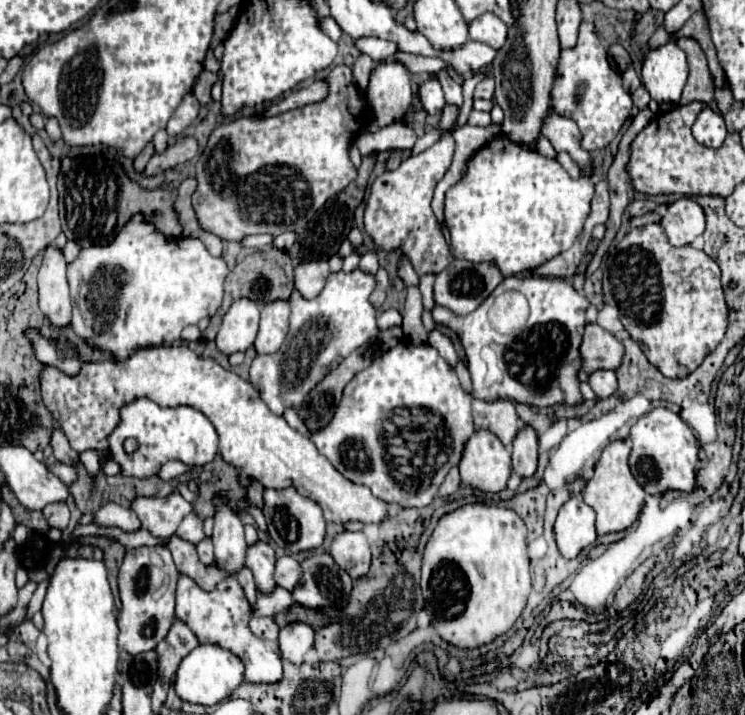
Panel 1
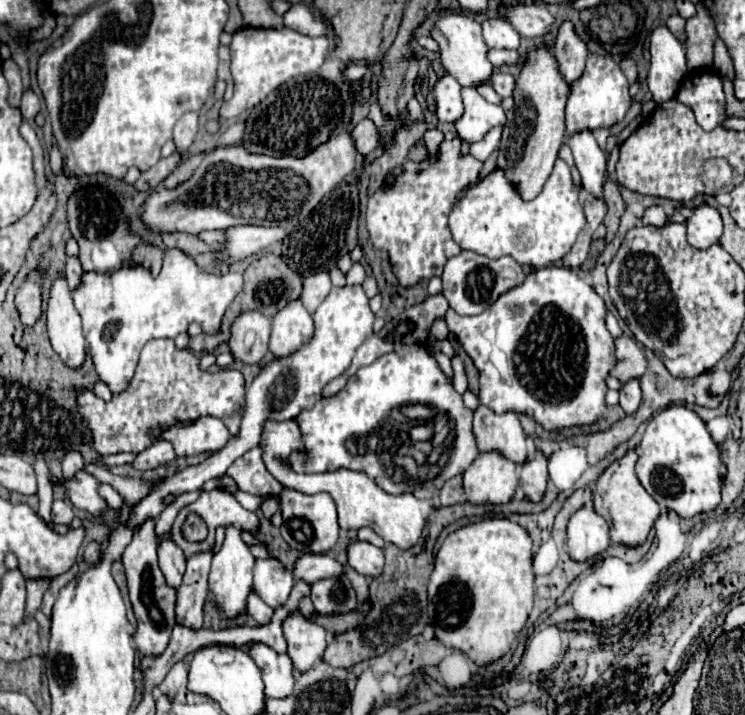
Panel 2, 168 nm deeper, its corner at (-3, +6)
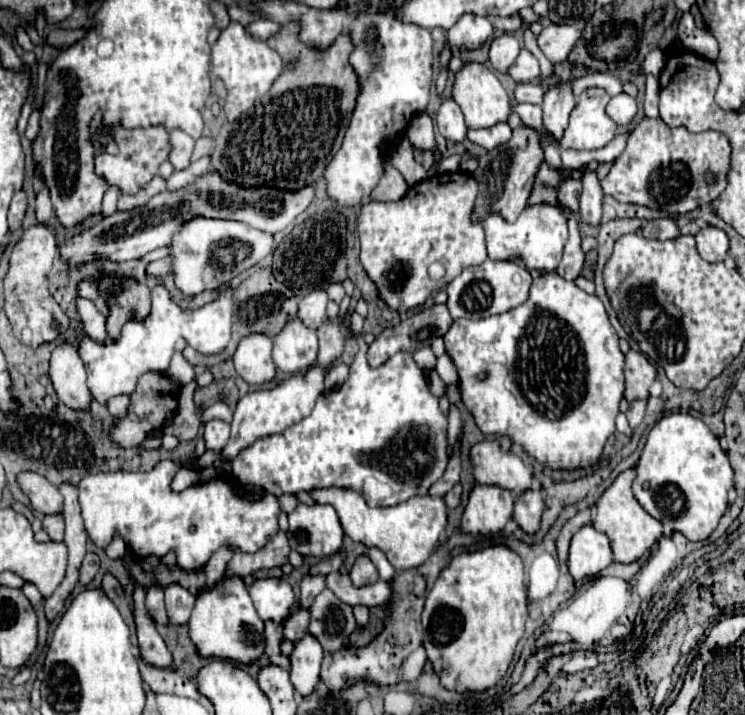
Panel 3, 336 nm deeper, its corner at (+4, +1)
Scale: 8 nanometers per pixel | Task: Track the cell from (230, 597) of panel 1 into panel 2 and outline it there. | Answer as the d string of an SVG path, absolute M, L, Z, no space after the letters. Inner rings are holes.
M254 643L250 649L252 659L262 669L266 695L272 699L284 699L294 691L294 667L288 655L280 655L264 643Z

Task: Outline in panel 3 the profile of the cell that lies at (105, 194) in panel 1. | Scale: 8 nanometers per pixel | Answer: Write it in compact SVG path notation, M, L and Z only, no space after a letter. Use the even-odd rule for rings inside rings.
M103 274L97 280L97 290L105 298L109 316L107 316L107 334L109 338L117 338L121 332L121 324L135 316L137 320L145 318L151 310L151 292L147 284L119 276L119 274Z

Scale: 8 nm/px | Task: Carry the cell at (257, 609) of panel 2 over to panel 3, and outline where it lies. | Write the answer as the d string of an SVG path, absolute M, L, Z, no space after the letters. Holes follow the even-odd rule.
M265 620L265 630L263 630L263 640L265 640L265 654L269 660L277 666L289 668L289 658L281 656L279 652L279 642L283 638L283 626L275 624L273 620Z

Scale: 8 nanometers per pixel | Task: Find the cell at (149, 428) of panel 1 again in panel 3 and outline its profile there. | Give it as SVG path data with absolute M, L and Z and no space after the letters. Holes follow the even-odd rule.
M211 420L205 424L203 440L207 444L207 450L221 450L225 442L229 440L229 424L221 420Z

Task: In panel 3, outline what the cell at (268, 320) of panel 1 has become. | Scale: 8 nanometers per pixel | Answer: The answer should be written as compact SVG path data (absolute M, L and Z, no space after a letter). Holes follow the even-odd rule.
M299 318L289 320L283 330L273 338L273 362L279 370L295 374L309 368L317 356L315 330L301 324Z

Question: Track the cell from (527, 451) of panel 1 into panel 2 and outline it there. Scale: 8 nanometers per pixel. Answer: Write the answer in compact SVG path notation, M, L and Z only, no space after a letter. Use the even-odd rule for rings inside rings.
M536 453L534 459L526 461L520 469L520 489L532 503L538 503L546 493L546 481L548 481L548 469L546 469L546 457L542 453Z

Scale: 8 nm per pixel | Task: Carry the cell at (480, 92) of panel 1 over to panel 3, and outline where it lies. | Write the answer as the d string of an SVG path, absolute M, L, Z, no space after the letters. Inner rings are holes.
M517 84L513 96L515 96L517 102L541 104L541 100L543 100L543 88L539 88L535 84Z

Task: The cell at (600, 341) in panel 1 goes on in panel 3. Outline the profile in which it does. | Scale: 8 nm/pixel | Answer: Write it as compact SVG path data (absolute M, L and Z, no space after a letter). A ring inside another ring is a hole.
M629 350L625 354L625 398L627 402L635 398L647 398L647 388L655 380L655 368L649 364L645 354Z

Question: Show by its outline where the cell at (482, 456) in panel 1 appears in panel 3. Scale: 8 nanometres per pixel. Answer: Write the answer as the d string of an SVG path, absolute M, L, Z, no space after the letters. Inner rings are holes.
M475 484L461 518L461 530L469 534L495 534L513 516L515 496L497 484Z

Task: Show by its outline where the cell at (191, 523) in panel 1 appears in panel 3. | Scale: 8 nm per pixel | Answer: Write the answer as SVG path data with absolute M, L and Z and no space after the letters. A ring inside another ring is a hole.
M163 460L149 472L97 472L85 476L77 490L89 538L99 548L105 548L113 534L119 532L127 546L137 552L137 558L149 552L161 558L169 550L175 550L181 568L201 568L221 544L231 544L239 552L257 552L279 530L277 516L281 508L277 496L265 494L261 500L249 502L227 478L215 478L173 494L169 482L179 468L171 460Z

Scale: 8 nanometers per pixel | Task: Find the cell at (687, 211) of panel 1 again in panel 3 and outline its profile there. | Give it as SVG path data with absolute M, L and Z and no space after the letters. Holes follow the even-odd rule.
M707 226L701 228L695 234L695 242L697 242L697 252L703 260L707 262L719 262L727 258L727 250L729 250L729 238L721 228L715 226Z

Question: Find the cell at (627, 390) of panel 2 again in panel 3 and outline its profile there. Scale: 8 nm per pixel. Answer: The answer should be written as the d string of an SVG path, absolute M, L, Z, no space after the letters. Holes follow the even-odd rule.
M633 400L633 402L629 402L629 410L625 412L625 416L627 416L631 428L635 428L635 426L641 424L643 414L645 414L645 402L643 402L643 400Z

